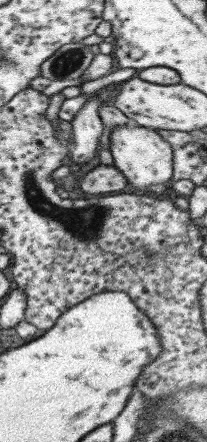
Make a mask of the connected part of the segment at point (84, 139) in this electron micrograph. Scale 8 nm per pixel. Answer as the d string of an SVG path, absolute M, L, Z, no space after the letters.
M100 94L88 97L84 107L70 121L74 135L74 143L70 150L73 162L85 164L98 154L100 135L105 127L98 112L102 104L104 102Z

